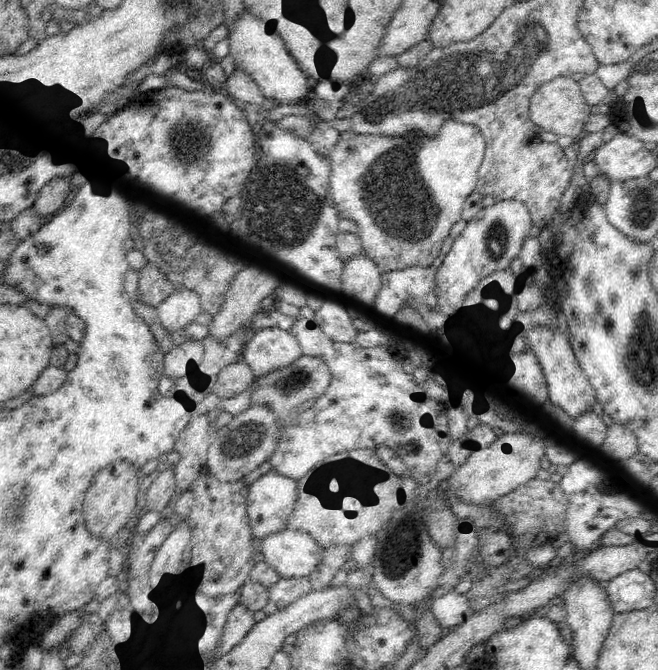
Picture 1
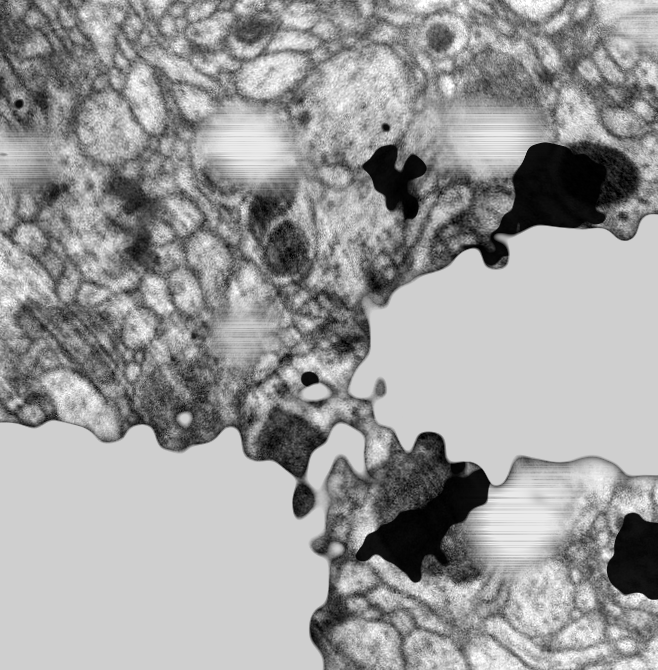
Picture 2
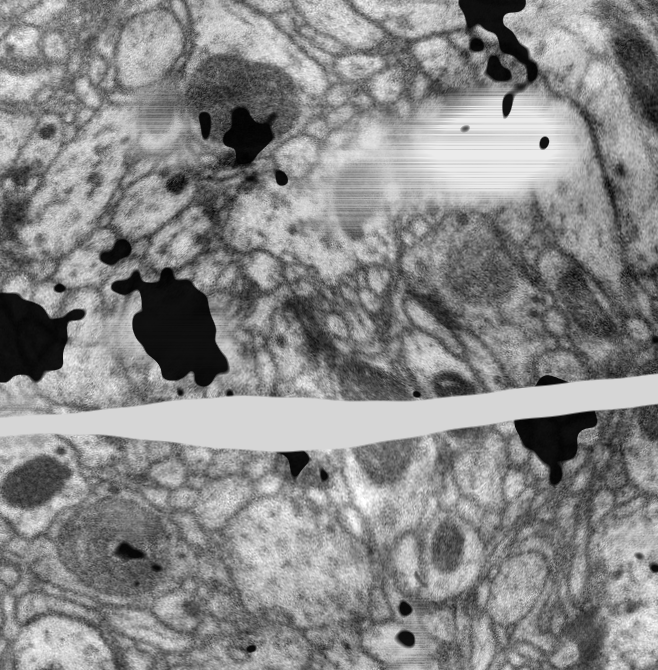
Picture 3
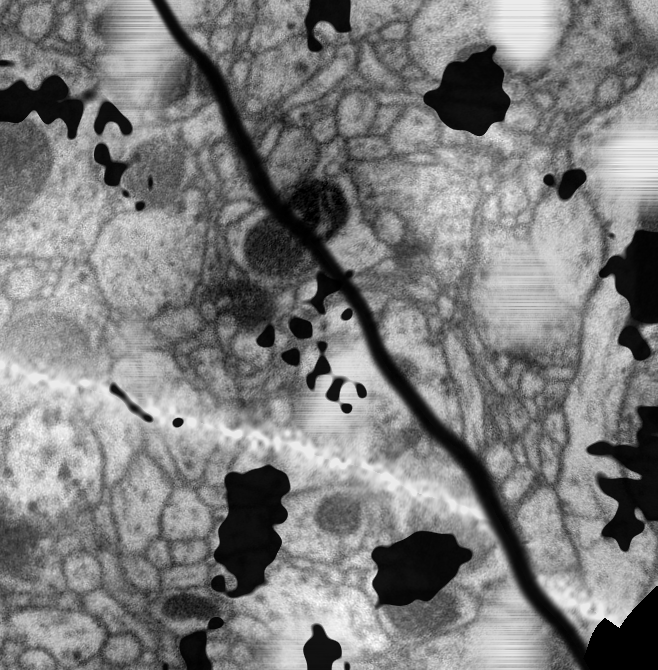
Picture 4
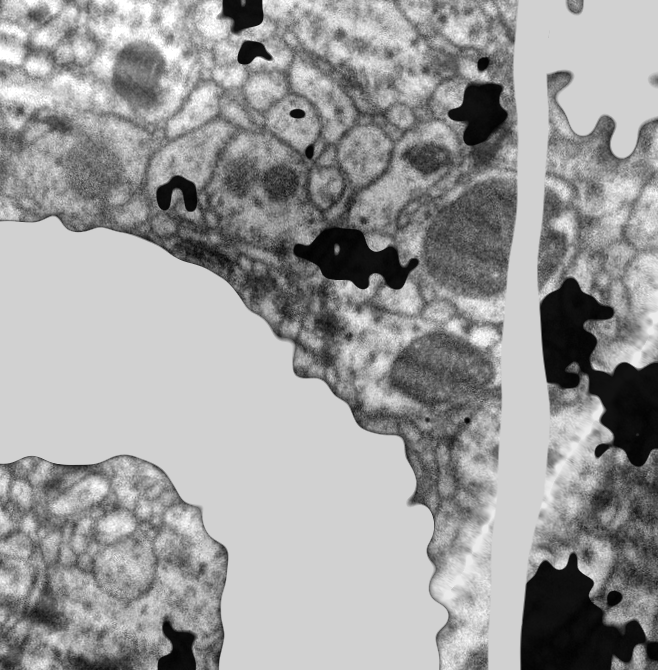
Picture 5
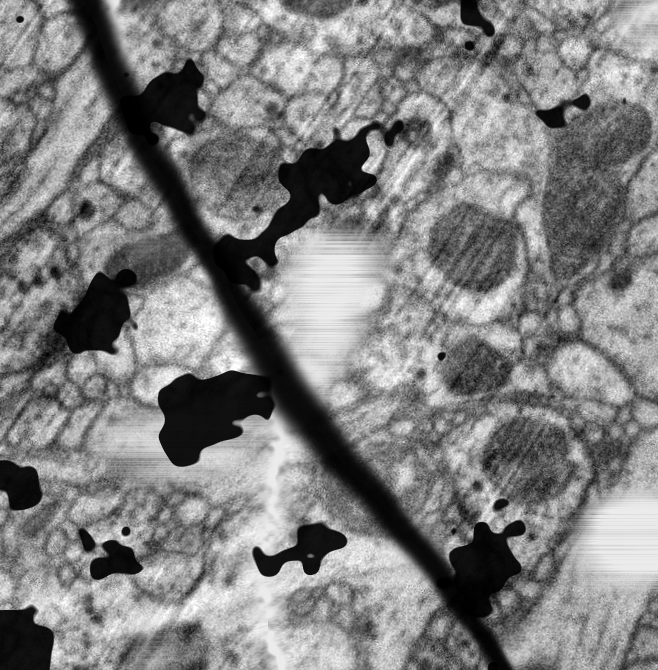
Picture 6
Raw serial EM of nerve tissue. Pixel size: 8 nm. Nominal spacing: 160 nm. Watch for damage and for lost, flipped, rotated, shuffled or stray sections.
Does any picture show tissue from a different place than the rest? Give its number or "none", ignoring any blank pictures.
none

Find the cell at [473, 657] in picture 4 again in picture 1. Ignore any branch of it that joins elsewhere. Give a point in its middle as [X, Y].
[556, 105]

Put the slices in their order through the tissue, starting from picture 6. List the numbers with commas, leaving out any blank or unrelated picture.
6, 1, 5, 2, 3, 4

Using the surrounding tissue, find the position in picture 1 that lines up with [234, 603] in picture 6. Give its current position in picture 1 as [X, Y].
[90, 425]

